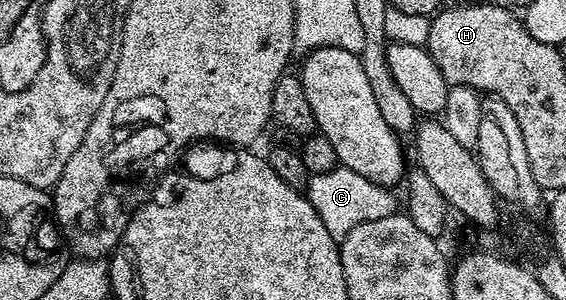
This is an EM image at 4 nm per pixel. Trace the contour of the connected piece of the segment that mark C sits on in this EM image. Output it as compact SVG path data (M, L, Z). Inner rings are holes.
M342 165L320 175L310 176L305 183L306 197L313 209L317 209L321 225L325 225L325 229L329 229L329 237L337 241L342 241L349 232L357 229L357 225L365 221L381 221L381 217L396 214L395 193L394 190L377 185L369 181L369 177L361 177L361 173L353 173L353 169Z

